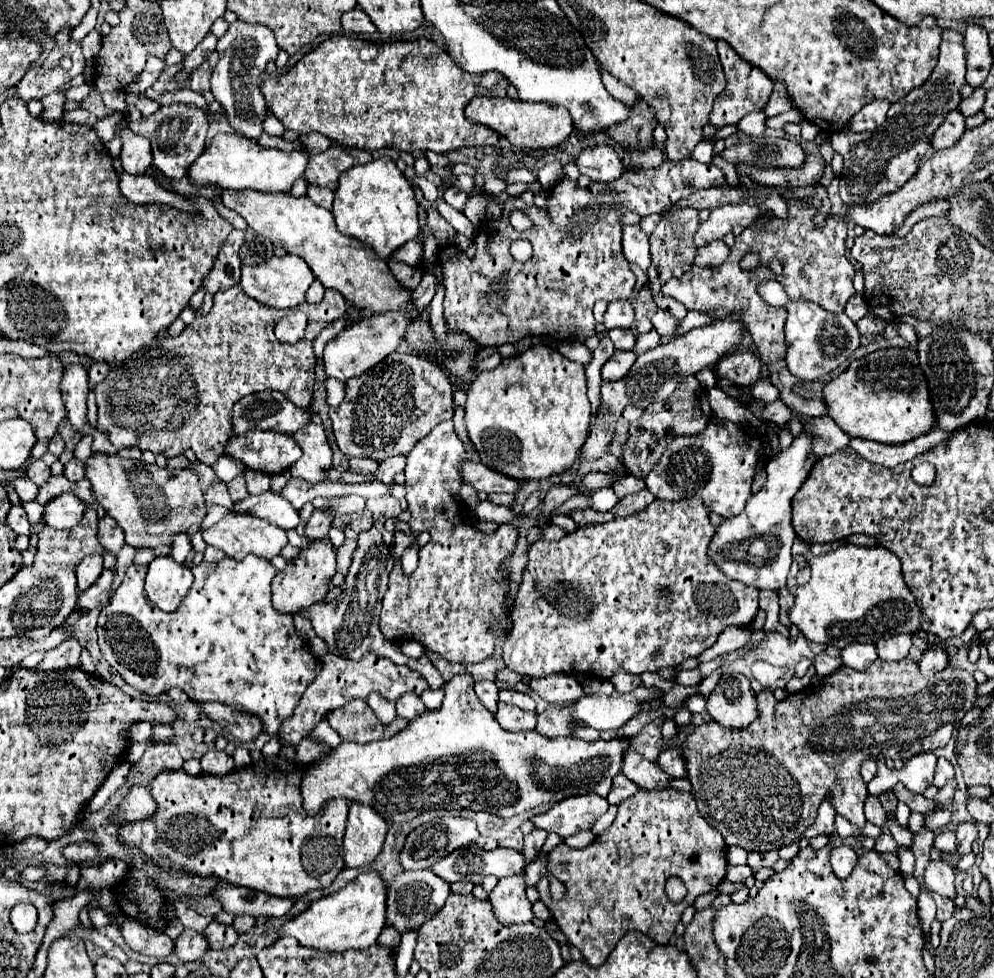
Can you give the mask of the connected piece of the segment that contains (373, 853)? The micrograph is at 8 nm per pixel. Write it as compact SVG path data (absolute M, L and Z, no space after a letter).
M351 803L347 831L343 839L345 865L347 867L367 867L379 855L387 835L385 819L369 805Z

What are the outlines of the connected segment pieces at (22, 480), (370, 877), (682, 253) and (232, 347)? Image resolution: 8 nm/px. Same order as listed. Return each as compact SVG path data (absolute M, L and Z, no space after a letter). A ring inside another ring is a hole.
M19 477L15 481L11 481L15 491L19 493L21 501L35 501L37 499L37 493L39 493L39 487L35 487L27 477Z
M365 871L337 893L331 893L315 901L307 911L289 919L281 929L277 929L277 939L291 935L299 941L299 945L323 953L341 953L347 949L363 951L375 945L383 927L385 927L385 883L377 873Z
M681 209L677 217L663 217L661 223L655 227L651 239L651 265L647 267L647 275L651 281L651 295L661 293L661 285L671 277L681 277L693 267L693 257L697 247L693 243L693 235L699 227L699 211L695 209Z
M239 285L215 293L213 307L205 317L197 317L191 325L185 327L181 335L157 339L137 357L115 365L109 375L93 389L99 407L97 431L107 435L117 451L123 447L139 447L141 451L151 451L171 459L191 449L201 463L211 465L219 455L223 455L223 439L229 437L229 415L233 405L245 395L257 393L261 389L277 389L285 393L285 397L289 397L295 405L309 407L313 399L317 361L313 353L313 341L325 329L325 325L347 313L347 301L339 291L327 289L321 303L311 305L303 301L299 309L307 315L307 331L299 343L289 345L281 343L273 333L275 323L285 315L285 311L261 305L259 301L245 295Z

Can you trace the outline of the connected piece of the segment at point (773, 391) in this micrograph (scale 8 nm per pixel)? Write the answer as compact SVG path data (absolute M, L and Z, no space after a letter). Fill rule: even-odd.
M759 379L751 385L751 395L757 401L761 399L763 403L773 403L779 399L779 389L769 379Z

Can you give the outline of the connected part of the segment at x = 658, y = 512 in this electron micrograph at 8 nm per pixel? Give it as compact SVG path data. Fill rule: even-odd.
M697 497L697 499L681 499L681 501L661 501L655 499L645 511L629 515L629 517L619 517L601 525L587 525L587 527L579 527L573 533L567 533L563 539L559 541L545 541L539 539L529 547L529 561L527 567L523 571L523 581L519 585L517 597L513 601L511 607L511 629L507 633L505 639L505 647L503 647L503 661L511 671L517 671L521 675L527 677L545 677L551 673L587 673L593 675L597 679L611 679L611 675L619 669L641 675L645 671L661 671L661 669L673 669L677 667L681 661L689 659L689 657L697 657L701 655L705 649L709 649L719 633L729 627L729 625L749 625L755 615L757 615L757 589L743 585L739 581L733 581L729 577L725 577L725 573L709 559L707 549L709 543L715 535L715 527L709 521L709 507ZM663 591L669 591L667 595L663 595Z

